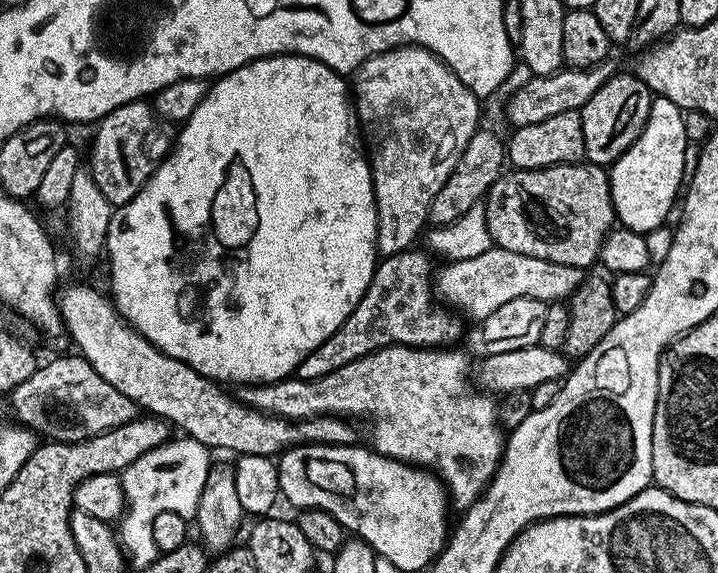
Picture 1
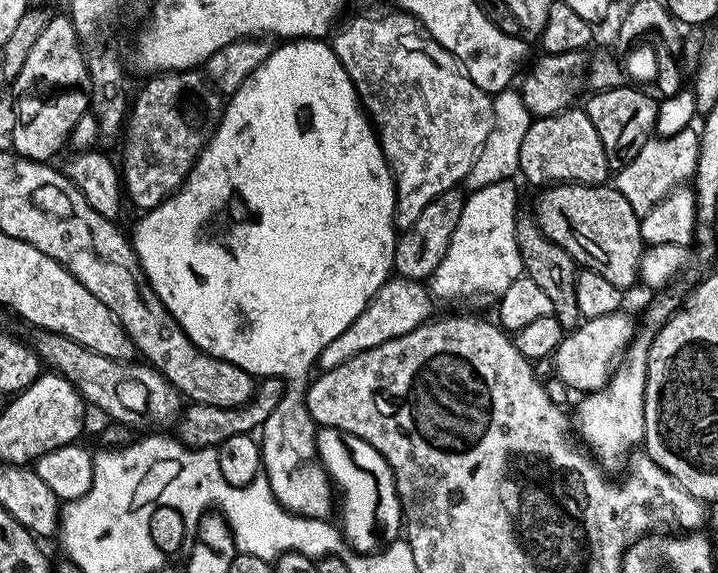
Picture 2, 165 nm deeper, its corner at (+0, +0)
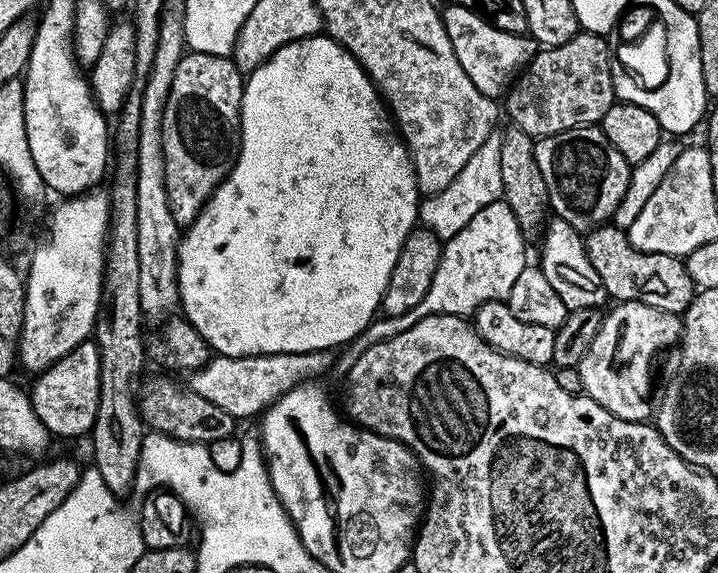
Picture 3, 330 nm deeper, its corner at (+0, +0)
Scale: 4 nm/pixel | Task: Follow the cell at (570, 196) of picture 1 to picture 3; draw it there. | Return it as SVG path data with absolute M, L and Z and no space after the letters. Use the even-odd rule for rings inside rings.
M612 222L602 224L599 228L593 228L591 232L587 233L586 243L590 262L594 262L594 270L598 270L598 274L602 278L602 286L613 301L633 300L663 312L677 314L683 314L688 308L688 304L694 295L694 285L688 273L688 265L681 257L638 250L628 241L627 231L623 228L617 228Z

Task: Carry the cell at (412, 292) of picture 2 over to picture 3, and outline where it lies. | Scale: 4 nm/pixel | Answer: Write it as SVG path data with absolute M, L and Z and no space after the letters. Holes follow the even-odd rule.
M328 350L313 352L273 352L269 356L222 356L213 355L197 372L191 373L190 386L202 398L214 402L214 406L226 410L244 422L247 416L259 417L264 409L282 398L290 389L320 378L324 371L333 367L333 353Z

